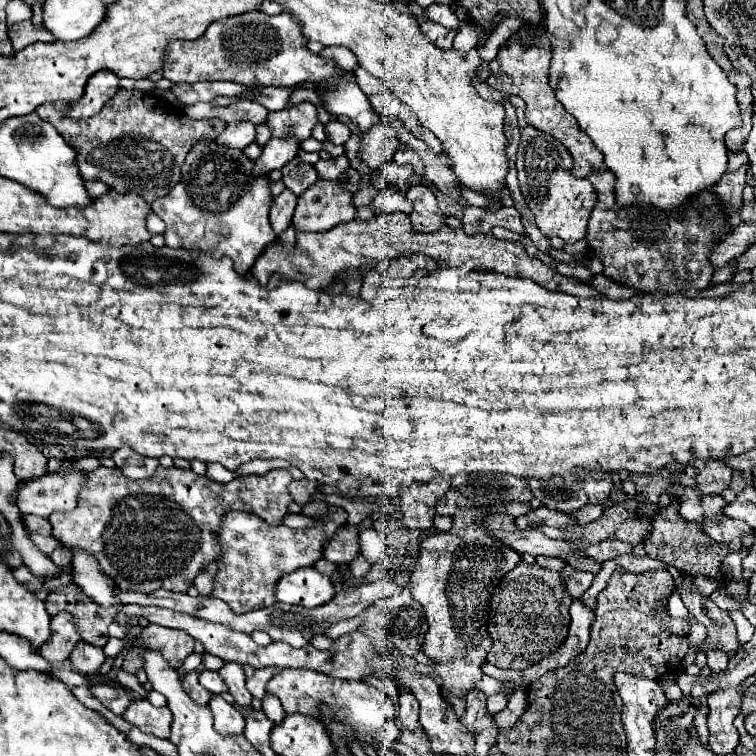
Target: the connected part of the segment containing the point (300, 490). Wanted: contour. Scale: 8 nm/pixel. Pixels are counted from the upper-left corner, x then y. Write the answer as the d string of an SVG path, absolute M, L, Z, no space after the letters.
M300 479L300 481L292 481L290 483L290 495L296 503L304 505L310 501L310 495L316 493L316 487L318 483L316 481L306 481L306 479Z

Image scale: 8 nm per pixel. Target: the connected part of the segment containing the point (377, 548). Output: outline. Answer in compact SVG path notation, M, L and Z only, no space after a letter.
M374 527L360 529L360 553L368 557L370 563L378 563L386 549L386 541L376 533Z

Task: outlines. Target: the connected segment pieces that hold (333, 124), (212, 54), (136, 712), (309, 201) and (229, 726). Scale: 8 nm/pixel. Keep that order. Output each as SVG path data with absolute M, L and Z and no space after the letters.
M332 119L326 125L326 135L328 135L330 141L348 141L350 139L350 129L348 129L348 125Z
M250 11L236 17L216 21L206 29L200 39L172 41L164 79L172 83L198 83L198 81L236 81L242 85L282 85L296 87L298 83L318 83L340 75L334 61L322 59L306 49L302 25L288 13L266 15Z
M146 699L134 701L122 717L136 725L142 733L150 733L160 739L168 739L170 735L170 709L154 707Z
M318 179L300 197L292 223L300 231L324 231L356 217L352 193L340 181Z
M212 695L208 707L214 713L214 729L218 729L220 733L242 733L242 713L238 713L238 709L234 709L230 703L226 703L220 695Z

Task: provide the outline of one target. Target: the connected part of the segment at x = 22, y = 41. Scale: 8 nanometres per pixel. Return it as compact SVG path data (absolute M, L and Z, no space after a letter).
M22 21L18 25L14 25L14 37L10 37L14 51L24 49L30 43L42 41L42 43L54 43L54 35L42 27L42 25L32 25L32 21Z

